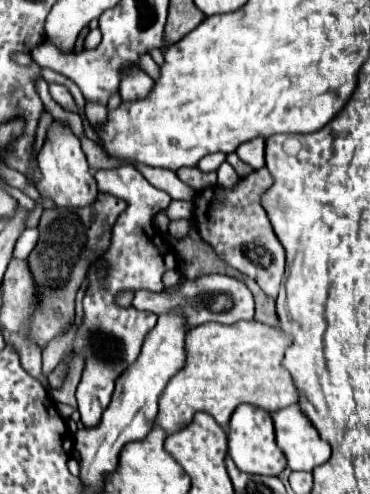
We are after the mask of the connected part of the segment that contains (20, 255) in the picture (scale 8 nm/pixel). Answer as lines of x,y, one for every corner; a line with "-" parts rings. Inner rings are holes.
26,228
26,230
20,234
20,238
16,240
14,258
16,258
16,260
24,260
24,258
32,252
32,248
34,248
34,244
36,244
36,238
38,238
38,230
36,230
36,228

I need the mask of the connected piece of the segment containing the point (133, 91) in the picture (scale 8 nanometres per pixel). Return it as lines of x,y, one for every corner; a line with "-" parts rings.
124,70
122,72
122,80
120,80
120,94
122,100
136,100
136,98
144,98
150,90
154,80
144,72
144,70

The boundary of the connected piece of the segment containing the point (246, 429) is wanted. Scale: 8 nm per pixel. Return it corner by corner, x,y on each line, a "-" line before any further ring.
240,404
228,424
228,454
238,466
238,470
246,474
264,474
264,476
278,476
286,468
286,458
282,450
276,446
274,426
268,412
252,406

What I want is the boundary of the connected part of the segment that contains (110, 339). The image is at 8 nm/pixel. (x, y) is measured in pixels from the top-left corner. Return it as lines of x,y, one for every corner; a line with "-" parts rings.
134,166
96,170
94,178
98,182
100,192
112,194
124,200
128,206
112,226
110,246
102,252
102,256
96,262
92,262
88,270
84,316
82,322
78,324
76,338
74,338
74,354
84,358
84,372
76,390
76,400
78,400
78,412
82,416
82,422
88,428
96,426
96,422
100,420
102,412
110,404
116,378
130,364
136,362
144,338
156,326
158,320
158,316
152,312
140,312
132,306
128,308
118,306
116,296
126,290
132,292
164,290
162,276
169,267
170,270
176,268
177,262
173,248
168,246
163,236
152,226
152,218
156,216
156,212
168,208
172,198
164,190
154,188

